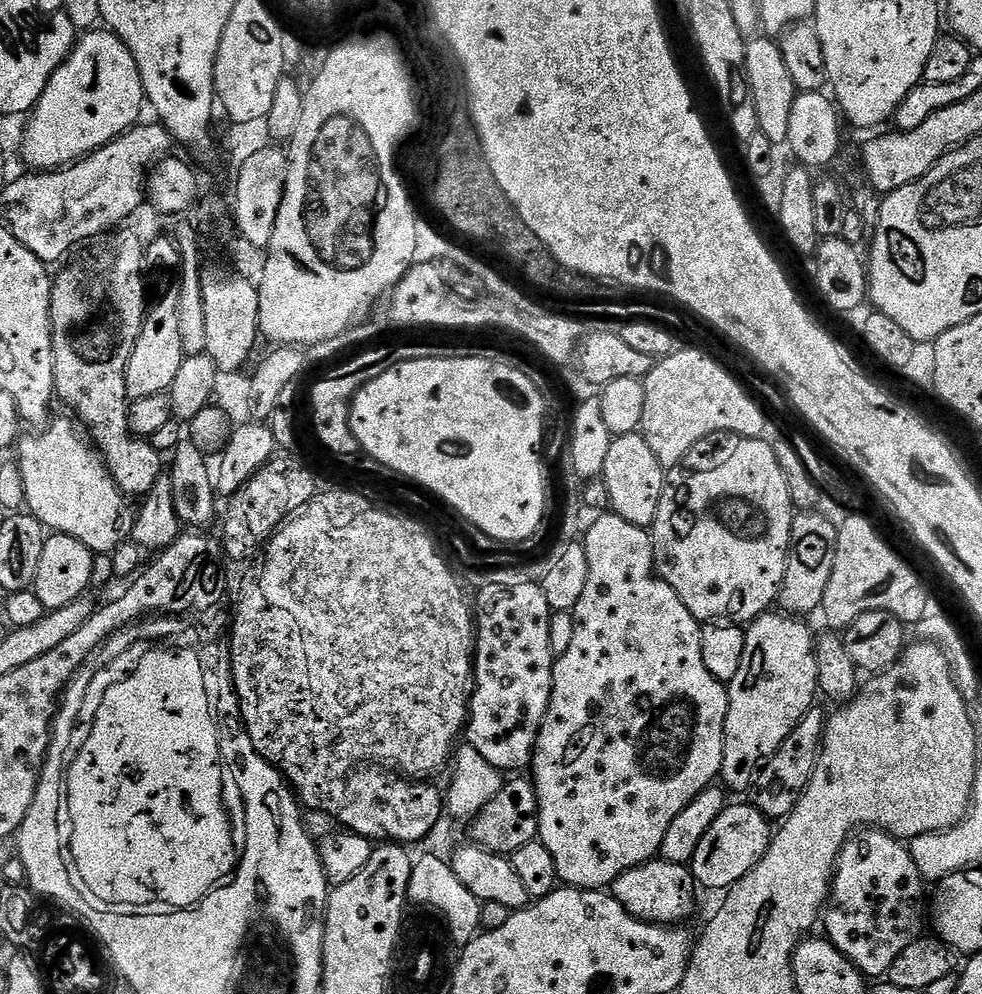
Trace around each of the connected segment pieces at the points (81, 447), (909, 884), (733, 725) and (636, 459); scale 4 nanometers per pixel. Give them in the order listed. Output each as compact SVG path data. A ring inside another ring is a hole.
M53 419L48 427L37 431L37 436L25 435L19 441L18 463L26 486L26 508L45 529L55 530L62 536L78 538L94 554L111 554L118 546L129 543L132 535L134 508L129 497L114 482L104 466L104 457L96 451L87 431L75 419Z
M865 826L853 832L840 851L840 857L836 863L836 872L832 875L832 886L828 893L828 903L822 913L822 928L824 924L825 930L828 931L825 932L826 939L828 939L858 971L864 973L865 977L887 977L890 966L894 966L894 958L898 958L898 954L902 954L902 950L906 950L906 946L910 946L910 942L921 939L923 932L920 931L923 930L924 924L926 928L926 892L924 896L924 887L926 887L924 875L918 870L918 866L912 857L912 849L905 841L891 836L890 833L885 832L882 828L874 828L871 826Z
M769 610L747 625L744 637L746 650L742 654L742 667L732 680L727 681L728 709L724 723L724 749L722 750L722 770L719 779L725 789L733 788L744 792L753 787L754 781L764 763L772 757L790 738L790 730L802 722L806 713L813 711L812 704L818 697L818 658L816 657L817 637L807 628L803 619Z
M639 431L625 436L617 436L606 453L603 482L610 493L610 508L613 513L626 522L639 528L651 529L658 518L658 506L662 502L666 469L658 462L654 450L650 450L650 442Z

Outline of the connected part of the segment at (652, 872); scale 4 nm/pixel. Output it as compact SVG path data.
M653 858L645 864L626 870L610 886L610 891L632 916L648 924L680 926L696 904L698 885L688 864L675 864L663 858Z

